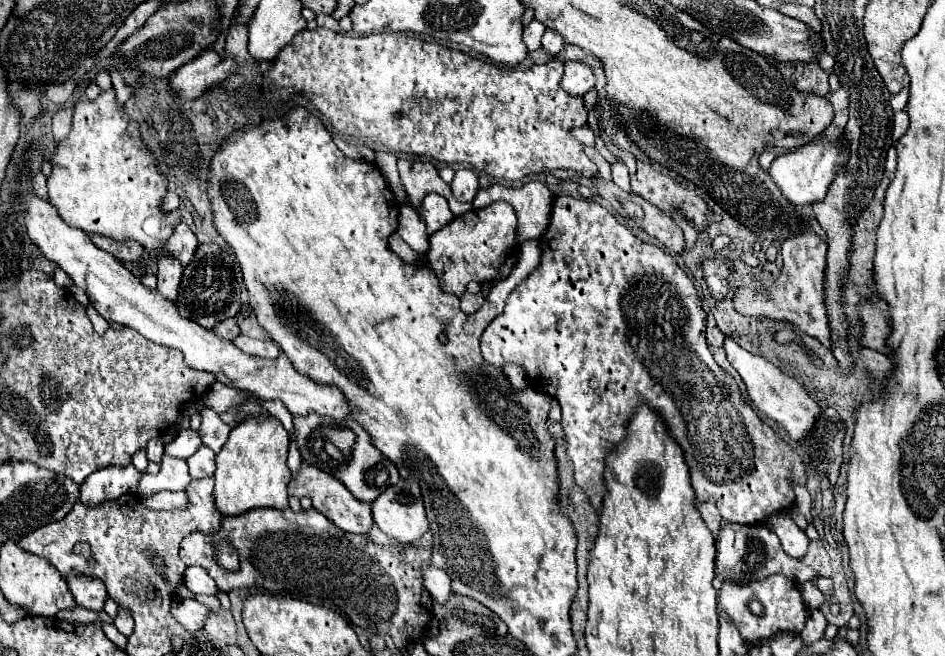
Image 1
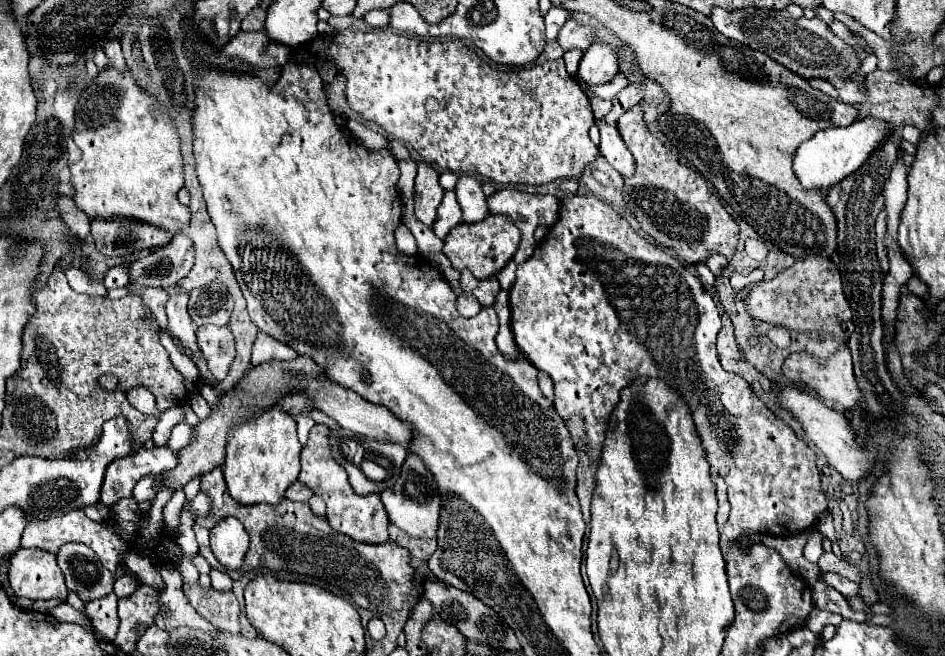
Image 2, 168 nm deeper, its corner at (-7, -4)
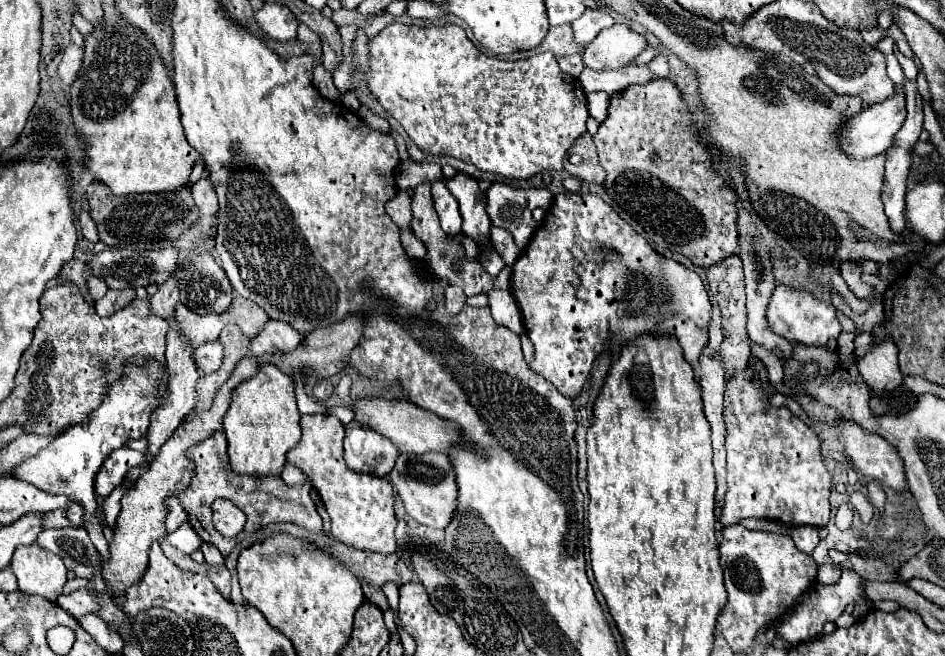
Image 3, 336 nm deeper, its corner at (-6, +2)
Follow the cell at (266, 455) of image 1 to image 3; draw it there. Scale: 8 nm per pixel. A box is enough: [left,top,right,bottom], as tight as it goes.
[224,365,300,477]

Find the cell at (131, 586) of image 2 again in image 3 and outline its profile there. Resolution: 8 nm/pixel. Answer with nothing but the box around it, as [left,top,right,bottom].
[10,361,164,561]

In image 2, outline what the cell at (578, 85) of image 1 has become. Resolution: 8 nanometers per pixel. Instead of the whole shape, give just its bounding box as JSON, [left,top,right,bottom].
[577,41,619,85]

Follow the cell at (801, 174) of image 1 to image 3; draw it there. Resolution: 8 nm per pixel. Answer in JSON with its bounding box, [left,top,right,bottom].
[836,87,906,159]

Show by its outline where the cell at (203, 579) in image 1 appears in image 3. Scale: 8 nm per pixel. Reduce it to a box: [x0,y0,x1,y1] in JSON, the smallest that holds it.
[164,523,202,555]

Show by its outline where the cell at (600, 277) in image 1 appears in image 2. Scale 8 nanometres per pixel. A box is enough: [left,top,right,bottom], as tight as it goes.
[509,195,827,541]

